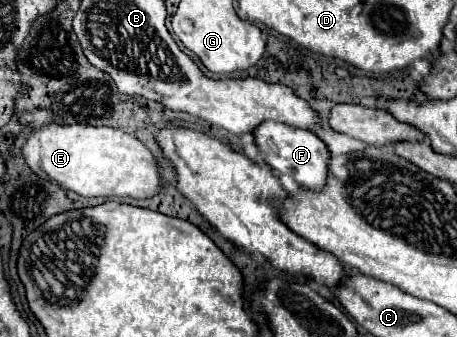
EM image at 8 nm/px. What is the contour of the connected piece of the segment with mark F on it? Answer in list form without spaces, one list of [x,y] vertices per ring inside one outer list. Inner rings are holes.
[[[267,120],[265,124],[259,124],[253,130],[253,136],[257,150],[265,152],[265,160],[271,168],[281,170],[283,174],[291,176],[299,186],[305,188],[321,190],[325,186],[325,178],[327,178],[325,168],[329,162],[329,150],[313,132],[301,128],[289,128],[287,124],[273,124]]]

